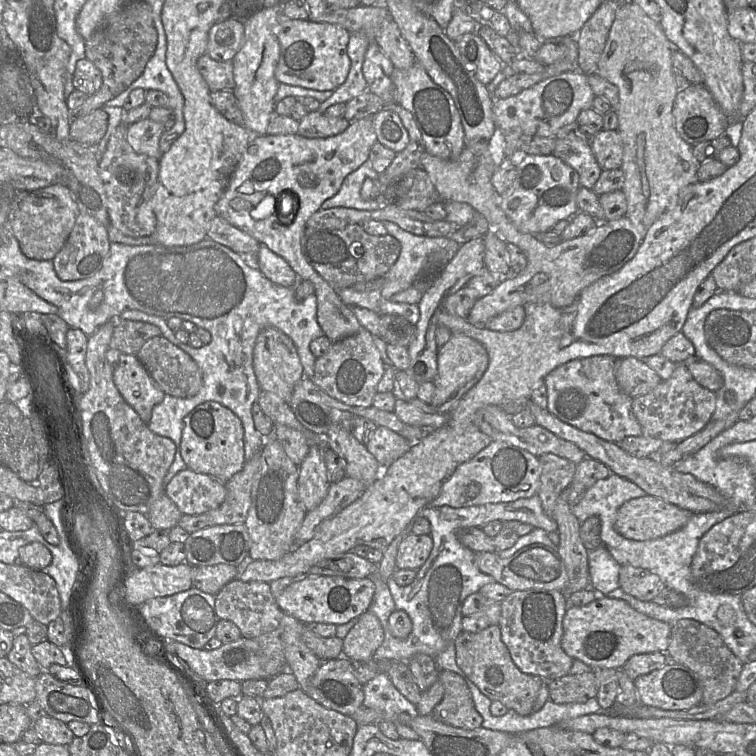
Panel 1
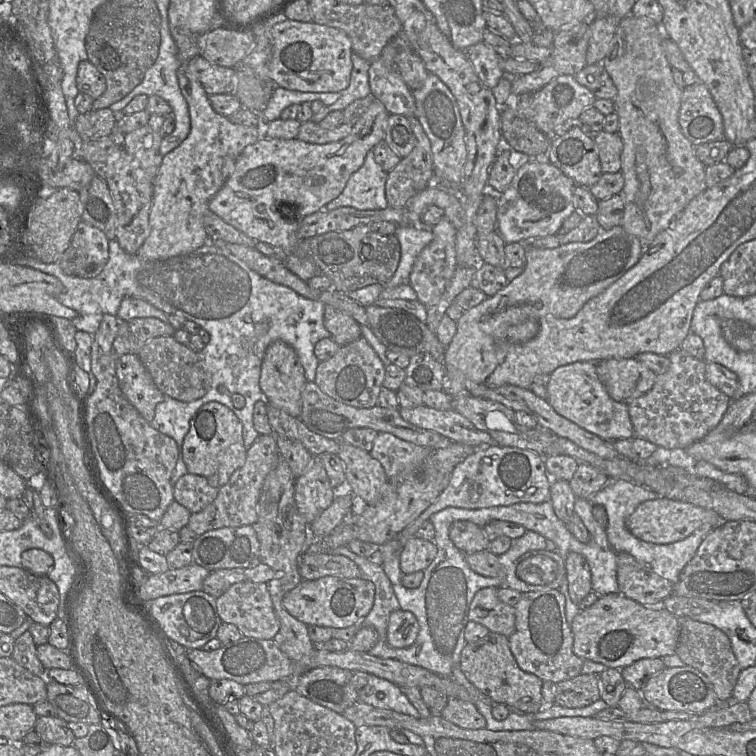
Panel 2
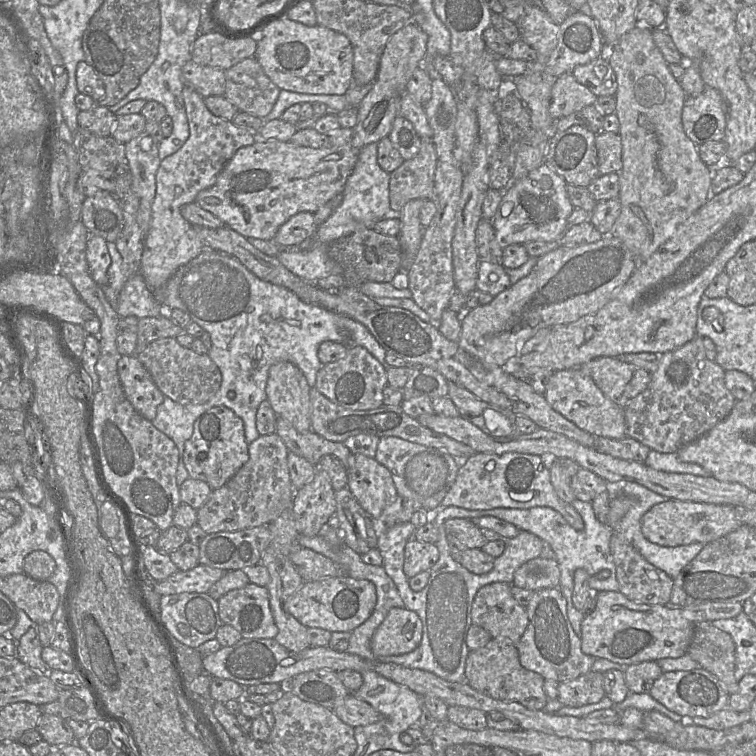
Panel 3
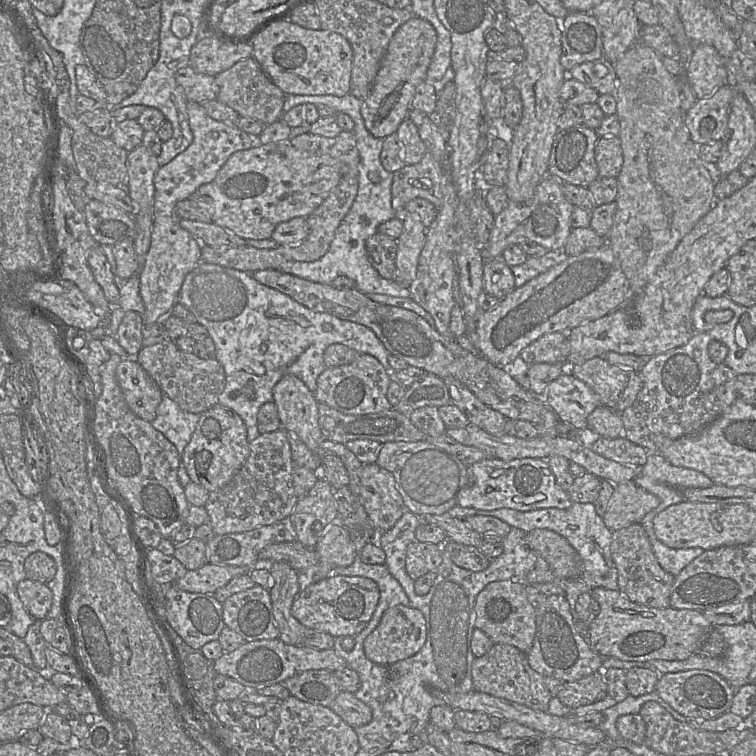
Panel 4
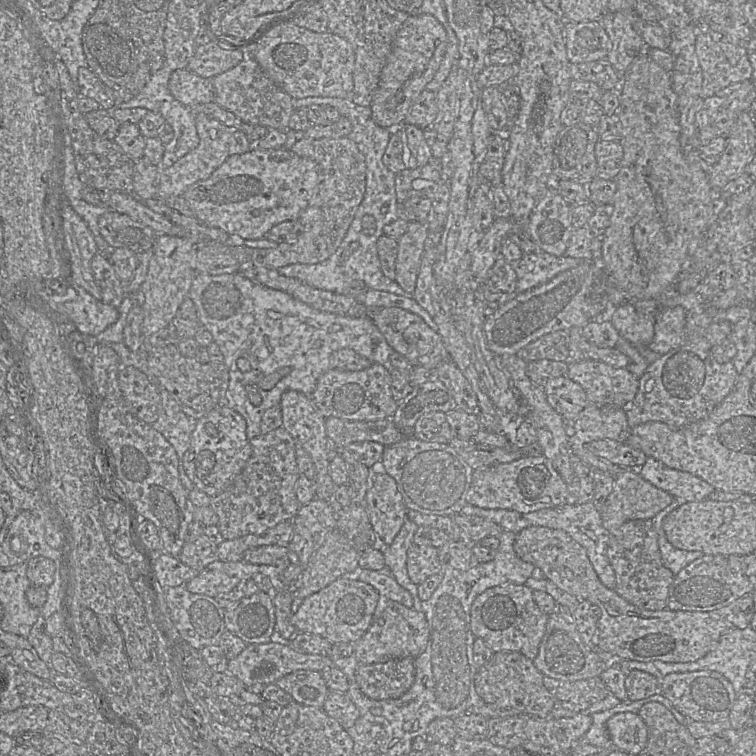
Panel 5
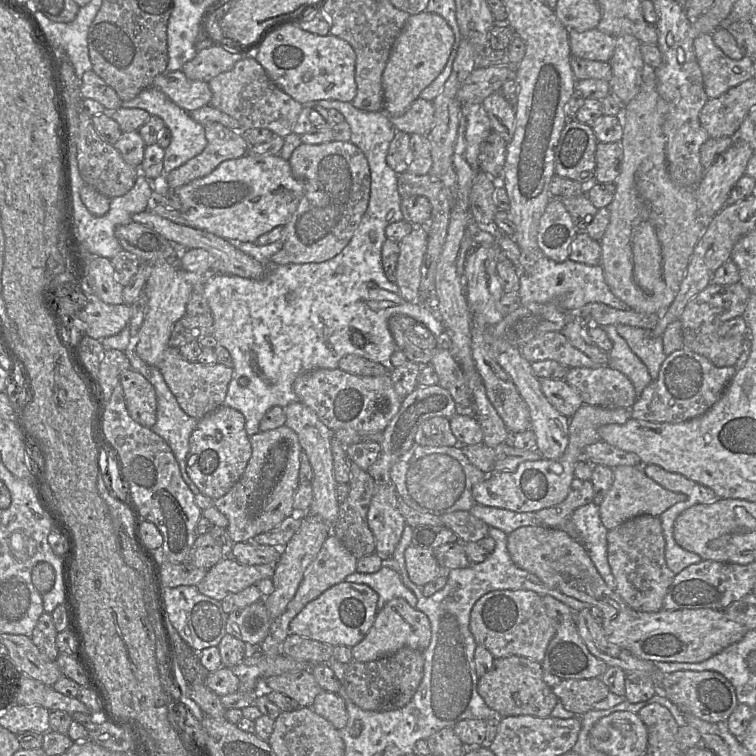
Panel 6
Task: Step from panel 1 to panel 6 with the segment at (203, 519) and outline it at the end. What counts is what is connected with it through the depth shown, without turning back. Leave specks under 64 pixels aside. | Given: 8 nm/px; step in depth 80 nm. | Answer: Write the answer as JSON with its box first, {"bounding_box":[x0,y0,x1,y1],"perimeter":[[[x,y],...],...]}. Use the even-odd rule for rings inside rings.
{"bounding_box":[214,425,301,543],"perimeter":[[[286,425],[250,436],[252,455],[241,478],[214,506],[228,519],[227,532],[233,543],[246,542],[276,527],[293,515],[294,494],[299,486],[301,445]]]}

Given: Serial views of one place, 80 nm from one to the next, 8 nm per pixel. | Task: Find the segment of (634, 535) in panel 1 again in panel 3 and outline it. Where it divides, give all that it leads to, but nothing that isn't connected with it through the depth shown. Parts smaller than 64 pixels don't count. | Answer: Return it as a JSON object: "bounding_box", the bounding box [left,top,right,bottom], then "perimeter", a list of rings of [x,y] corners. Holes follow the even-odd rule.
{"bounding_box":[641,500,742,547],"perimeter":[[[667,500],[654,505],[643,515],[641,531],[647,540],[664,547],[691,543],[705,545],[727,535],[742,524],[734,507],[730,505]]]}

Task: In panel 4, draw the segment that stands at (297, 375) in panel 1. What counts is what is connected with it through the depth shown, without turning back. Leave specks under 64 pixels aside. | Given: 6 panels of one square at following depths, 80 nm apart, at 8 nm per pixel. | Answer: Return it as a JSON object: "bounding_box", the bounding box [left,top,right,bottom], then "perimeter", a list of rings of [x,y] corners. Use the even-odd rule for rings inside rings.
{"bounding_box":[273,375,325,453],"perimeter":[[[285,375],[273,388],[273,402],[277,406],[281,428],[294,433],[311,451],[318,453],[325,438],[319,426],[318,402],[306,384],[294,375]]]}

